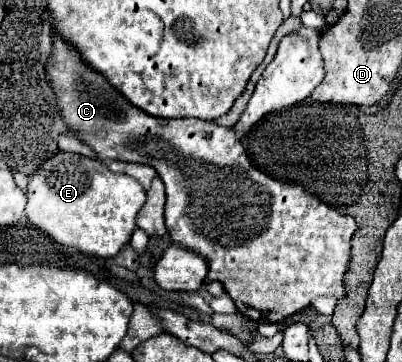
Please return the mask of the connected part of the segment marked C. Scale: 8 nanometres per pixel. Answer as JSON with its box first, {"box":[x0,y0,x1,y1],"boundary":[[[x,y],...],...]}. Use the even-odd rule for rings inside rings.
{"box":[46,33,356,323],"boundary":[[[58,33],[52,35],[52,55],[46,61],[46,81],[54,91],[56,109],[74,135],[96,151],[100,161],[116,159],[144,163],[158,171],[166,185],[166,227],[174,243],[180,243],[210,261],[208,281],[220,281],[238,311],[254,321],[278,323],[302,311],[318,297],[344,297],[344,273],[350,259],[350,239],[356,221],[340,215],[298,185],[280,183],[260,173],[248,159],[232,129],[202,119],[160,119],[134,107],[108,79],[94,71]]]}

